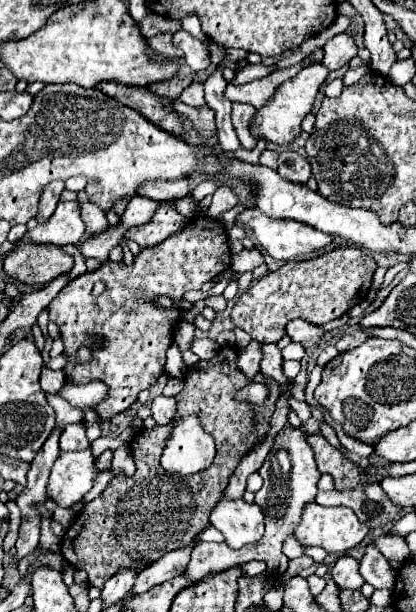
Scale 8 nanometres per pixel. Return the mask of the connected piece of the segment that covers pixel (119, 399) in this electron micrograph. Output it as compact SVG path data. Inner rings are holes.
M199 216L199 218L191 220L181 232L169 236L165 242L151 246L151 248L143 248L141 254L135 256L133 266L123 266L119 262L107 262L95 272L85 272L85 274L77 276L53 298L53 302L49 304L47 310L49 310L49 320L55 322L61 330L65 354L69 356L69 362L65 364L67 378L73 382L89 382L89 380L99 378L109 386L109 398L95 408L95 412L99 414L99 422L111 418L117 412L127 410L137 400L137 394L141 390L145 390L157 382L157 378L161 376L161 372L165 368L165 352L171 346L171 336L173 336L173 330L179 320L179 310L177 308L173 308L173 310L157 308L151 304L151 298L157 294L165 294L171 300L179 302L185 292L201 290L201 286L205 282L213 280L217 274L221 274L225 268L229 268L229 264L231 264L231 252L229 252L227 232L225 232L223 224L219 220ZM99 280L105 282L107 288L101 296L93 296L93 284ZM89 334L101 336L103 344L101 346L89 344L93 350L93 358L85 364L77 364L75 352L81 344L87 344Z

